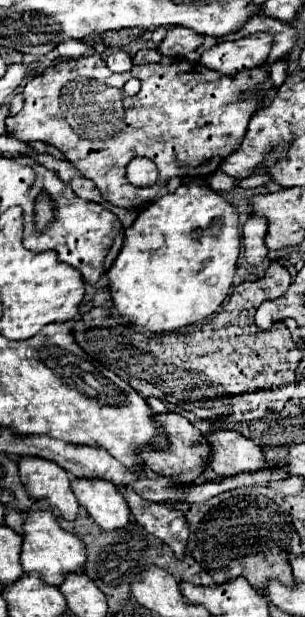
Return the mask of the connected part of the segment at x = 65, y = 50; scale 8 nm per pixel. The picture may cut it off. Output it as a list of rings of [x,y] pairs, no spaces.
[[[64,40],[60,46],[56,46],[62,58],[82,58],[86,54],[92,54],[92,46],[84,40]]]

